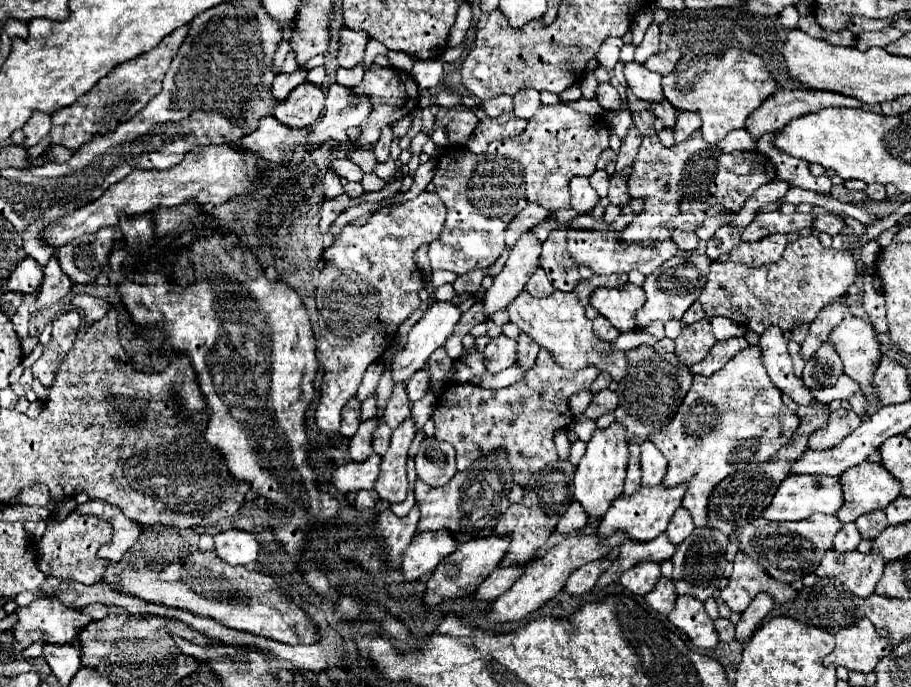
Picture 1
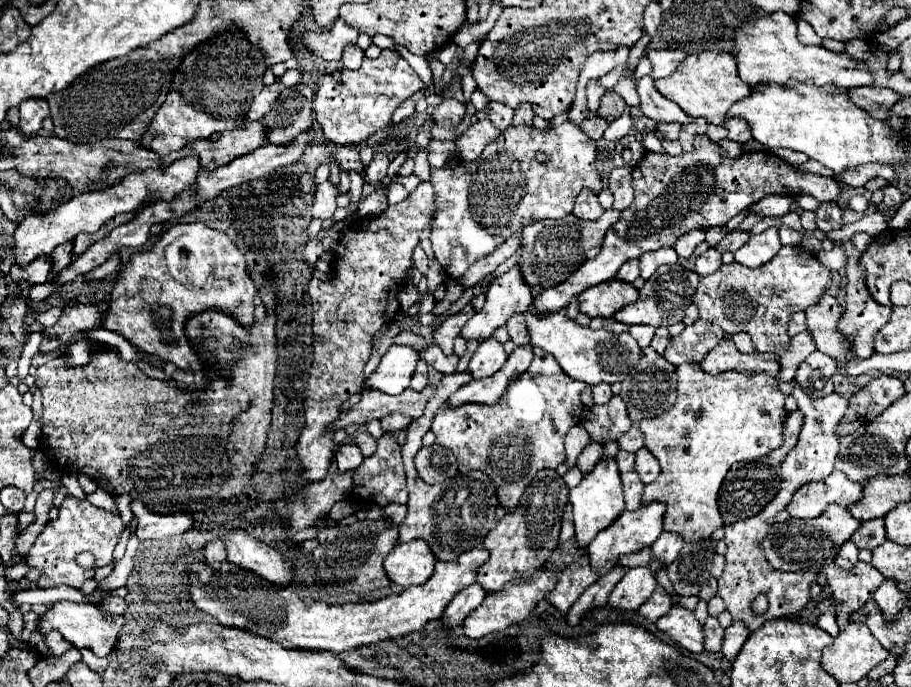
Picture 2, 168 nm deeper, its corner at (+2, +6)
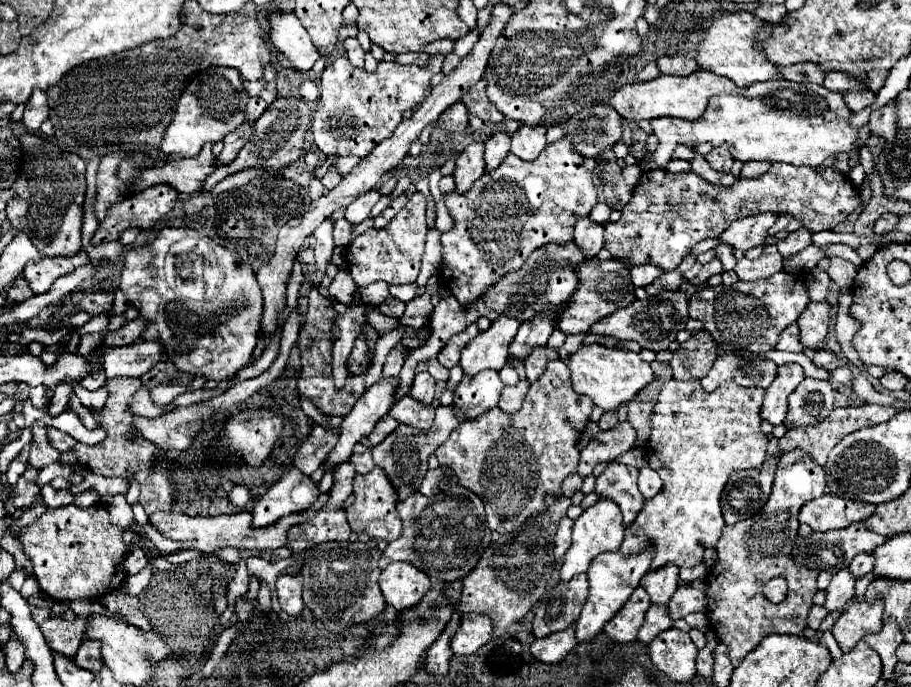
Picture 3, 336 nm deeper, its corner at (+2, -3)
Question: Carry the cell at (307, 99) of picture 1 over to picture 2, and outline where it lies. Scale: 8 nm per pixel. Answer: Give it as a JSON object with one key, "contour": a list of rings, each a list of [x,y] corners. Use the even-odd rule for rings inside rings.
{"contour":[[[285,98],[261,120],[269,128],[271,144],[289,144],[299,132],[305,132],[313,124],[311,102],[299,98]]]}

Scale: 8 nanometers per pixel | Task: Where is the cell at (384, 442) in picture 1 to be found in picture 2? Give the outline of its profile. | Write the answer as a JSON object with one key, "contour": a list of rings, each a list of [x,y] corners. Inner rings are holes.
{"contour":[[[361,432],[353,442],[361,448],[363,456],[371,456],[371,454],[375,454],[375,450],[377,450],[377,440],[375,440],[369,432]]]}

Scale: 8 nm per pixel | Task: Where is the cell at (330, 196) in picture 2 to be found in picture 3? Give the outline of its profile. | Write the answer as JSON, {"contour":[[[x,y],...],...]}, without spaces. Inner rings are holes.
{"contour":[[[325,219],[321,223],[321,227],[313,233],[313,237],[315,237],[315,247],[313,247],[313,251],[315,251],[315,263],[313,263],[315,265],[315,279],[311,281],[313,287],[319,287],[321,285],[321,279],[325,275],[325,269],[331,263],[333,245],[335,245],[331,231],[333,231],[333,221],[331,219]]]}

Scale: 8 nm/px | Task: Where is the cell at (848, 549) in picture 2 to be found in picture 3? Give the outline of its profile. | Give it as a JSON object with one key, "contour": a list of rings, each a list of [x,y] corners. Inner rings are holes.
{"contour":[[[843,569],[833,575],[831,585],[827,587],[827,599],[823,607],[827,611],[843,609],[853,599],[853,593],[855,593],[855,579],[847,569]]]}

